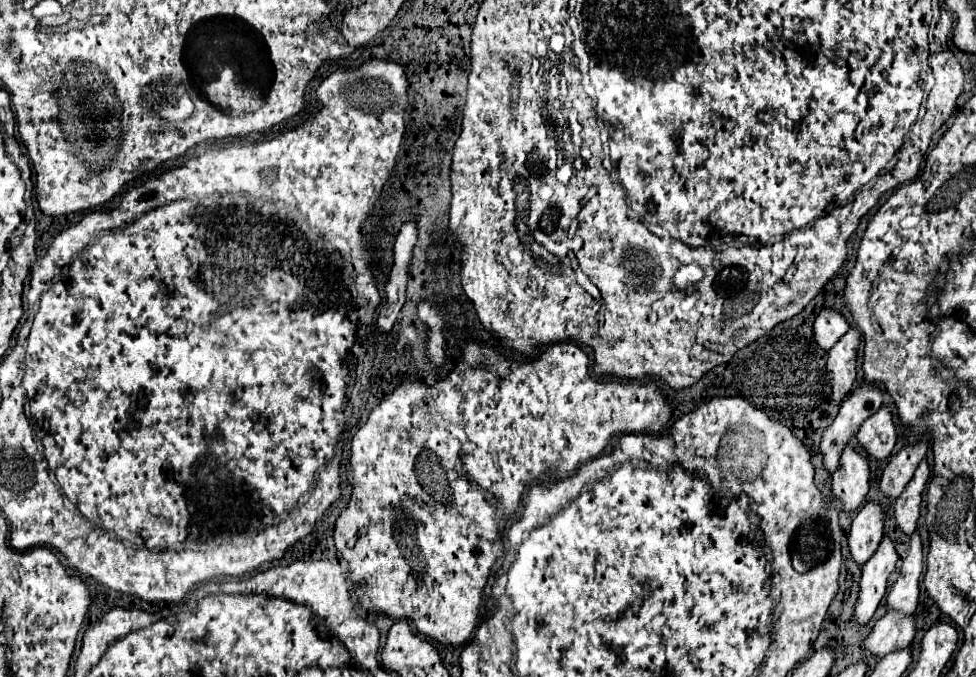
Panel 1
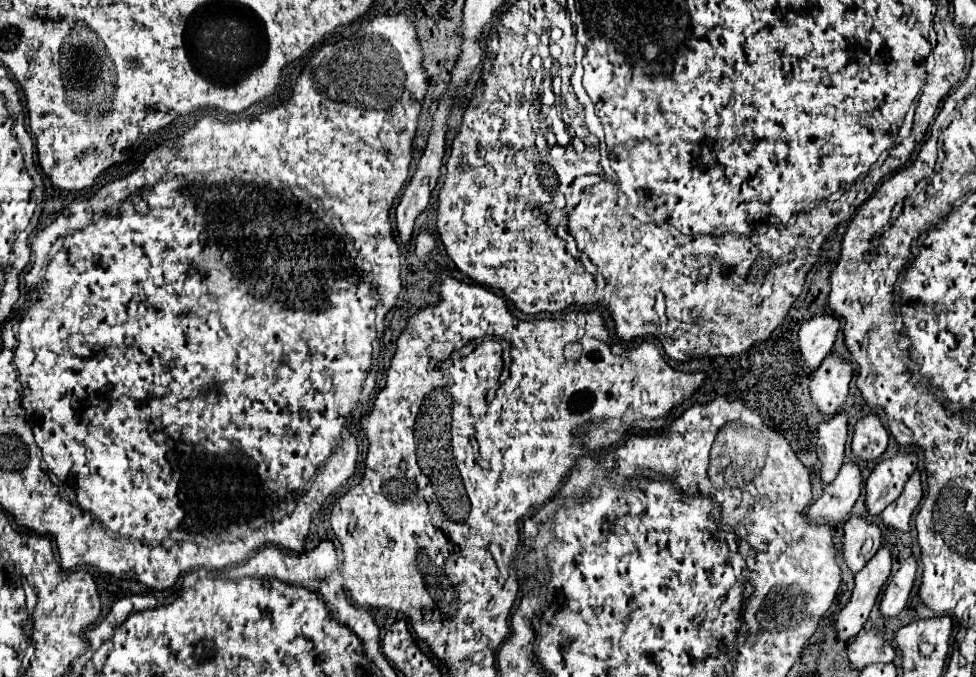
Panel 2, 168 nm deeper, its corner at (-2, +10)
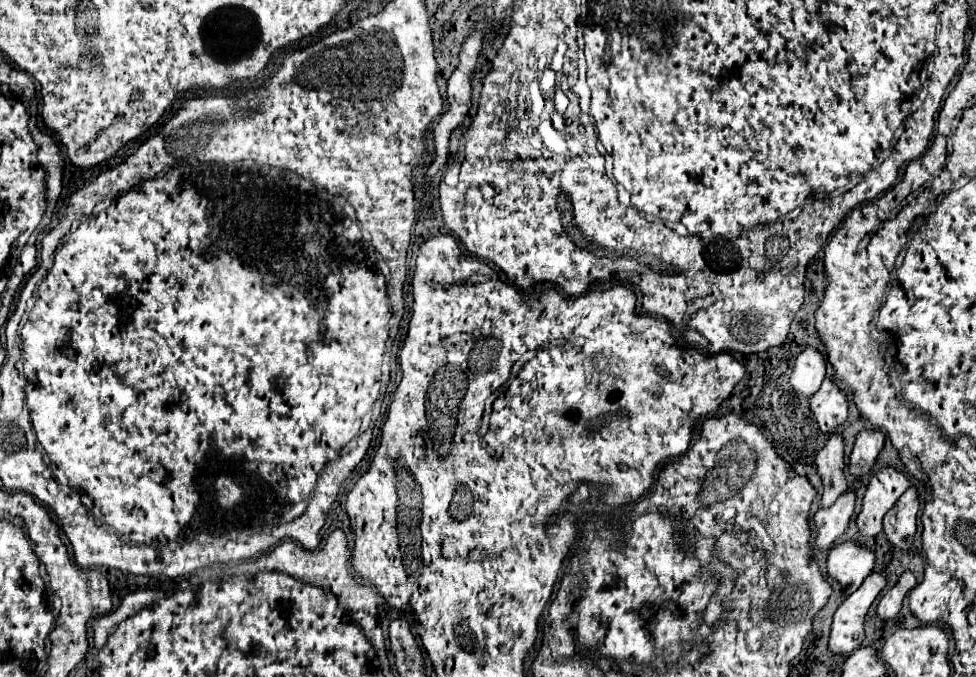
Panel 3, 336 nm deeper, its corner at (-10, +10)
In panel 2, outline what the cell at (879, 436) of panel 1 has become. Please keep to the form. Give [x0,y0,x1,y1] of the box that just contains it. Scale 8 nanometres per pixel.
[853,414,889,460]

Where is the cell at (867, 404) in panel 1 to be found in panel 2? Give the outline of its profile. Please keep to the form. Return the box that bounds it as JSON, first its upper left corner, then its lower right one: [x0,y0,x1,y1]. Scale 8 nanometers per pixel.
[817,412,849,482]

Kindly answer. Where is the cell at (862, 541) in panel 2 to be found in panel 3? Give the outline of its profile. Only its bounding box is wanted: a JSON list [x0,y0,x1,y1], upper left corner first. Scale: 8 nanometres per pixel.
[827,542,875,596]

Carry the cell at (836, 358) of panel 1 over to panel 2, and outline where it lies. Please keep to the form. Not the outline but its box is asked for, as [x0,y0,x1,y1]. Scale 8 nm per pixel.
[809,352,851,416]

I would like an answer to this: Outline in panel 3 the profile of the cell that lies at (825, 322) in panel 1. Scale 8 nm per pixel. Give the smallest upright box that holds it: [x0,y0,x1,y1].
[789,348,825,398]

